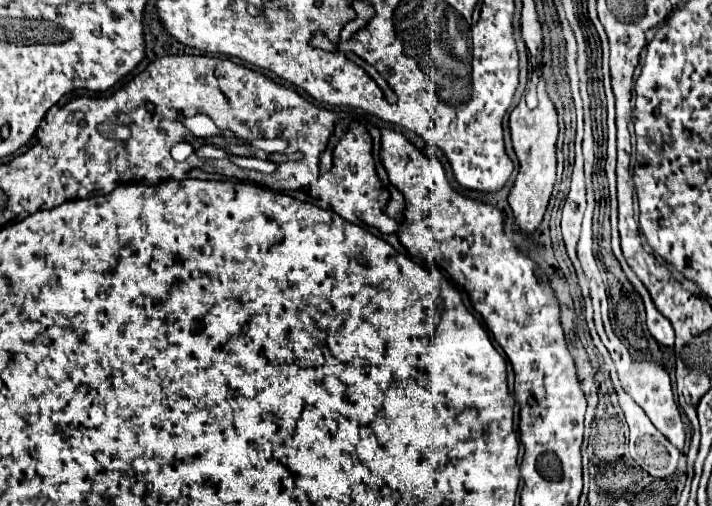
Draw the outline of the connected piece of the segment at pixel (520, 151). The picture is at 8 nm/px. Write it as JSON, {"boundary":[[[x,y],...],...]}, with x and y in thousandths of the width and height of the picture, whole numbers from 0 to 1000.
{"boundary":[[[756,154],[753,166],[756,186],[756,209],[742,213],[739,198],[733,198],[719,221],[716,221],[716,261],[719,261],[719,289],[730,316],[730,336],[725,348],[725,360],[716,375],[713,403],[722,419],[722,431],[728,447],[739,458],[750,458],[761,427],[767,419],[778,360],[781,360],[781,277],[784,277],[784,225],[781,213],[767,186],[767,162],[764,154]]]}

